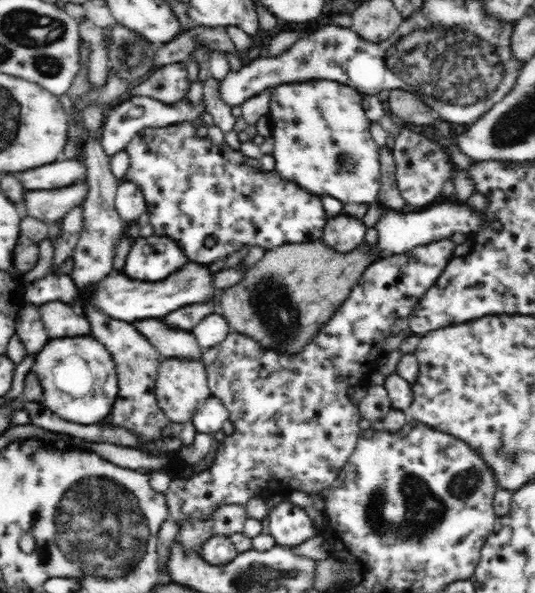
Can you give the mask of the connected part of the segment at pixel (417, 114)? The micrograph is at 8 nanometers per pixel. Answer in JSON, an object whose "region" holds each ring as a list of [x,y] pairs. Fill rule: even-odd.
{"region":[[[409,89],[390,90],[388,107],[394,116],[398,116],[408,126],[432,125],[438,118],[436,111],[424,104]]]}

